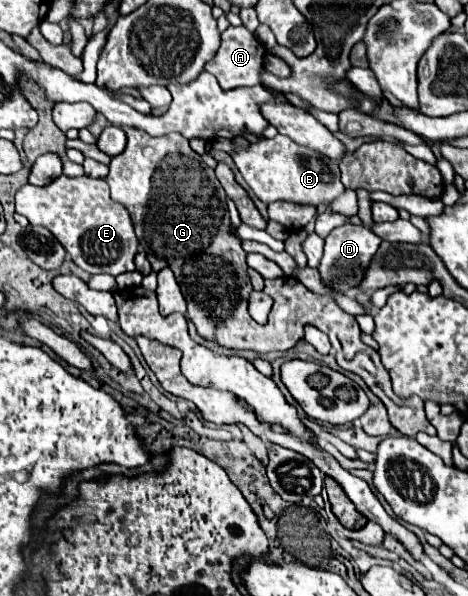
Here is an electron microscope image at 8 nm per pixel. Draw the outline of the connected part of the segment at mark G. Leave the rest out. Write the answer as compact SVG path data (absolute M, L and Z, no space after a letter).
M120 128L126 132L128 144L118 158L112 158L108 182L112 200L122 202L128 208L142 248L166 260L176 278L216 278L216 284L212 286L180 284L186 294L190 320L202 338L218 342L224 348L266 354L272 350L290 350L304 338L306 324L316 326L330 336L338 366L358 374L384 402L388 418L398 432L410 438L418 432L430 436L436 434L436 428L426 418L424 400L418 396L402 398L394 394L390 376L382 366L378 352L362 342L356 318L346 314L330 294L314 294L298 280L286 276L266 280L264 292L272 296L274 306L268 322L264 326L256 324L248 314L248 294L252 292L252 286L246 274L246 252L242 250L242 240L228 232L230 216L226 208L226 192L214 170L202 162L182 134L150 136L138 128Z

